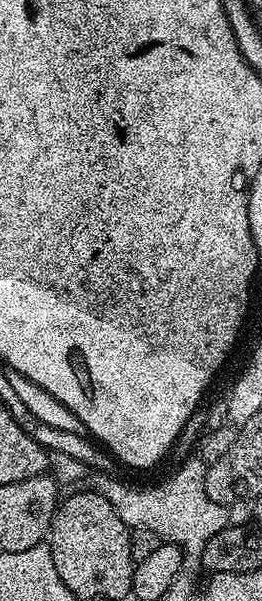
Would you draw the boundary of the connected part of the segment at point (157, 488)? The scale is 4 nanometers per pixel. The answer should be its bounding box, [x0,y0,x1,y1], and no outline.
[99,458,227,569]

